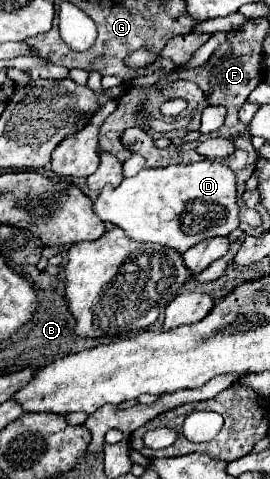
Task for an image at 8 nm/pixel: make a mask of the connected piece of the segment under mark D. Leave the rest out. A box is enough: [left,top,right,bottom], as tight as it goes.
[92,160,238,252]

